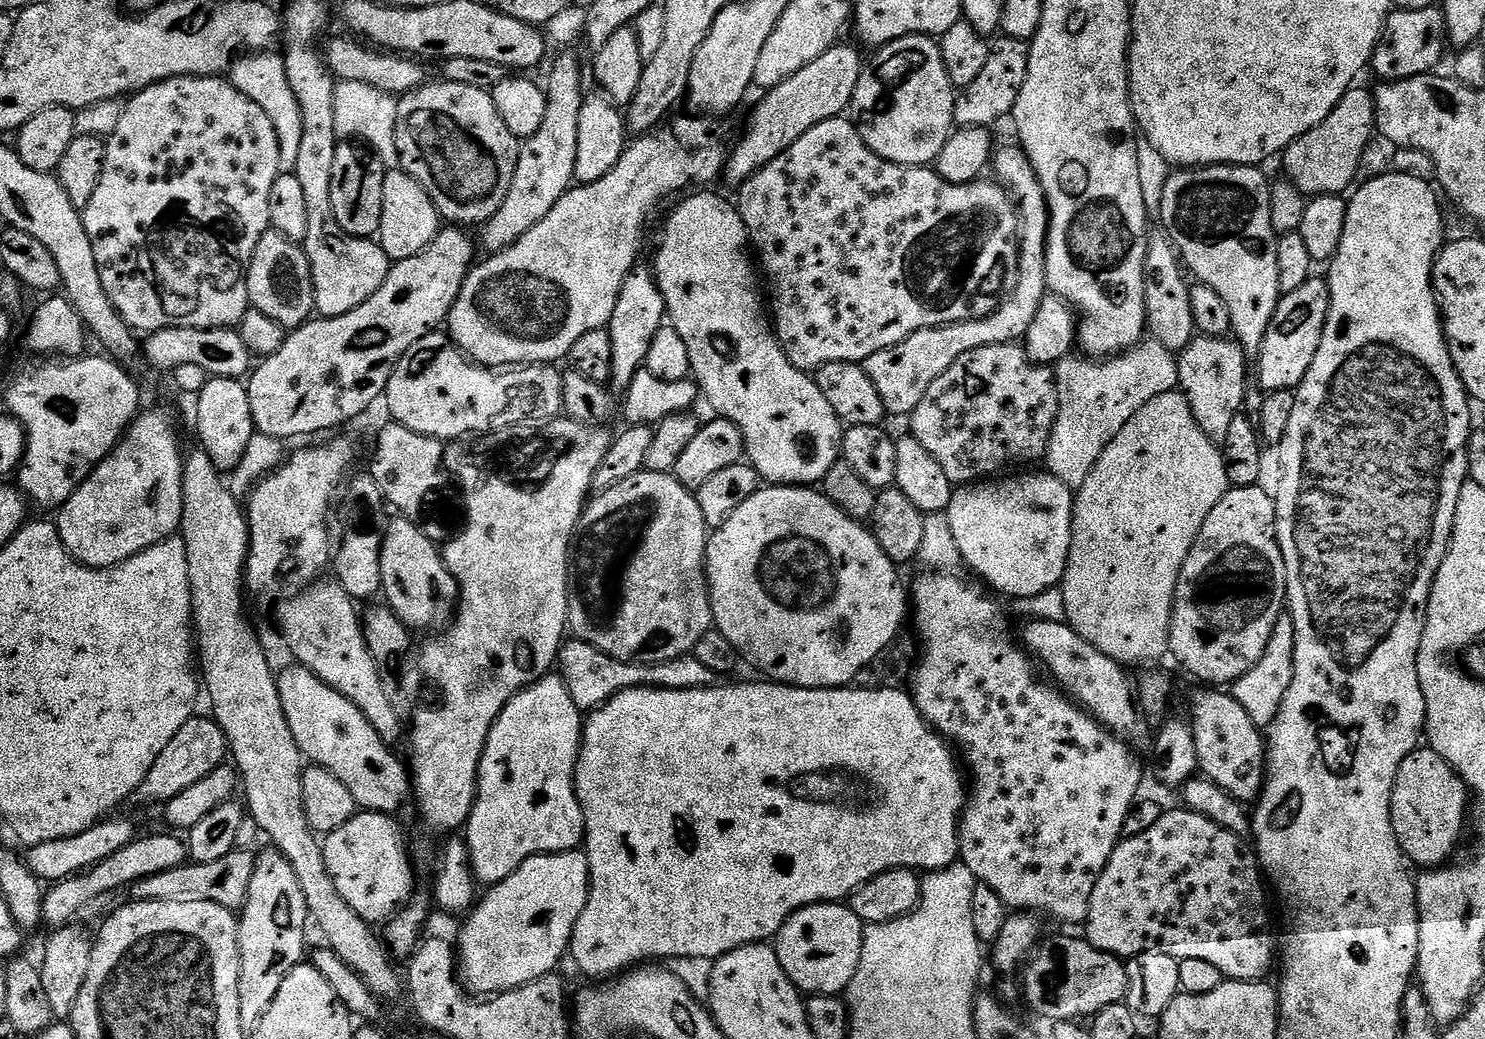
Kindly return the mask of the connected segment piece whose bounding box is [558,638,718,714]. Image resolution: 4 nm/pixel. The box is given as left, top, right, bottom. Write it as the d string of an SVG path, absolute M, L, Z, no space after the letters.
M575 638L565 639L561 643L558 675L564 681L566 690L570 690L570 698L574 698L574 706L578 706L584 714L601 708L607 700L614 698L622 690L642 687L694 690L711 688L718 680L713 672L706 670L706 666L702 666L702 662L698 662L698 658L690 654L661 664L631 664L625 660L616 660L600 648L589 644L587 640Z

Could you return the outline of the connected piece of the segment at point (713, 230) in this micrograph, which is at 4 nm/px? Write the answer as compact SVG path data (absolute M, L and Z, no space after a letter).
M700 190L697 196L692 196L689 200L684 200L668 216L668 221L664 224L664 233L660 236L660 249L656 252L656 268L654 267L654 279L660 288L660 293L664 295L664 310L670 326L678 330L678 335L682 342L686 342L686 351L690 354L690 366L692 367L690 376L694 381L699 395L708 399L708 404L713 408L715 415L721 420L734 422L739 428L744 439L744 455L747 463L760 475L761 481L772 486L816 486L823 481L824 475L834 466L836 461L842 456L842 425L839 418L834 414L834 409L830 407L830 402L822 395L822 390L818 390L815 379L809 373L803 372L800 368L795 368L786 358L782 346L776 340L776 333L770 323L769 313L766 311L766 304L760 301L762 288L756 285L758 272L754 267L753 257L750 255L750 241L748 231L740 217L739 207L728 200L723 200L720 196L708 192L712 190Z

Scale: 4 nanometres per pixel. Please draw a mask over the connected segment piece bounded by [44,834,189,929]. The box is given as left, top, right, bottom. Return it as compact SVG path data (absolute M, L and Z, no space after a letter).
M168 834L172 836L144 836L132 840L121 852L118 854L110 854L110 858L103 860L101 864L96 864L93 868L88 869L83 875L73 876L71 880L62 880L53 883L47 889L44 897L44 924L53 928L63 928L73 923L72 915L83 906L84 900L92 900L95 896L104 896L107 892L116 892L120 887L131 886L137 880L145 880L154 874L162 874L166 870L174 870L180 868L189 859L188 845L183 839L180 840L179 835Z

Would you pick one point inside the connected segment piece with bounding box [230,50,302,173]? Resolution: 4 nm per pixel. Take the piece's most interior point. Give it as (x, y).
(262, 77)

